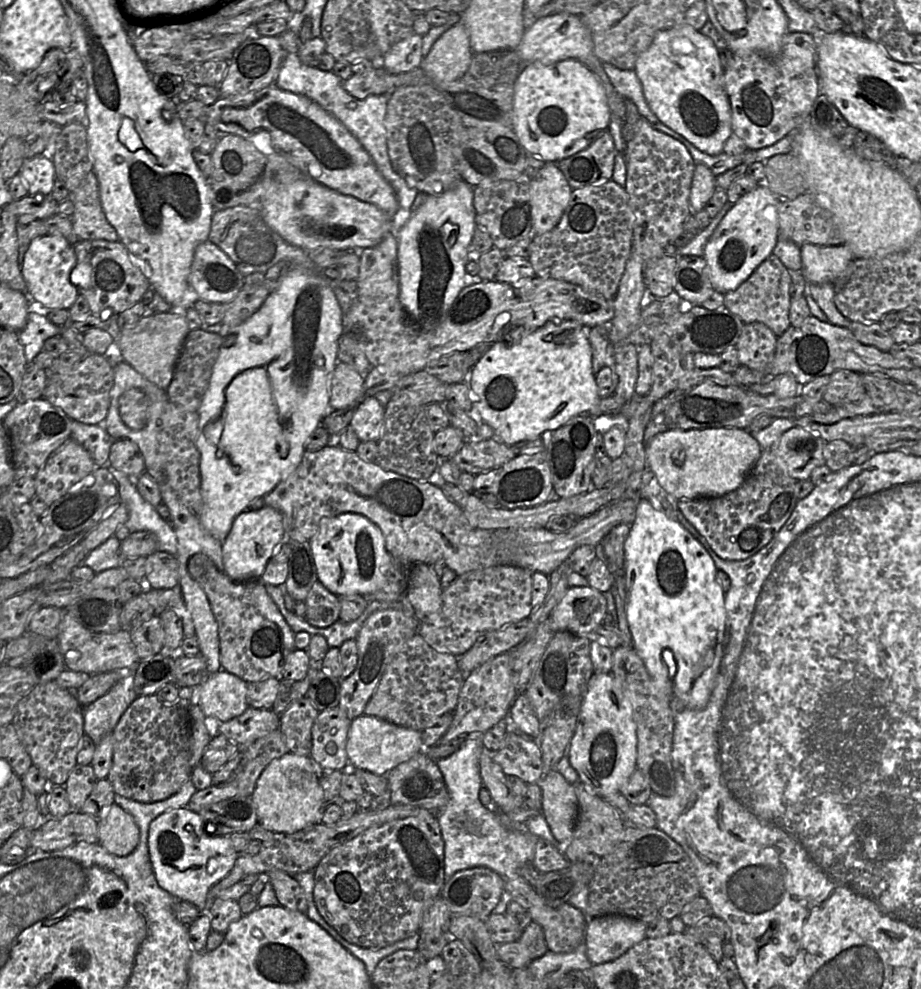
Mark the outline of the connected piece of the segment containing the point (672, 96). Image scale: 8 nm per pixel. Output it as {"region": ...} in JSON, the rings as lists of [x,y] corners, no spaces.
{"region":[[[689,25],[662,30],[638,57],[633,70],[641,82],[650,109],[666,126],[707,154],[724,152],[723,146],[733,133],[731,106],[724,88],[724,67],[719,50],[709,37]]]}

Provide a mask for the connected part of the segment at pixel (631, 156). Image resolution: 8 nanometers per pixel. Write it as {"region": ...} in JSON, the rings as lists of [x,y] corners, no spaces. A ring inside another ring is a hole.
{"region":[[[643,116],[636,123],[634,136],[627,143],[624,154],[627,162],[627,180],[624,187],[629,195],[629,205],[634,215],[634,252],[641,255],[646,268],[647,261],[665,255],[667,244],[673,244],[683,232],[685,221],[692,212],[689,196],[696,161],[684,144],[655,129]]]}

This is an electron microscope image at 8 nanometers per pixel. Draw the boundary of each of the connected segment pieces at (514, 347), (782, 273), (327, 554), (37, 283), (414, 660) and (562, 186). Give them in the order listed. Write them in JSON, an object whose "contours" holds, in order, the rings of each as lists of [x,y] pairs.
{"contours":[[[[576,320],[548,321],[542,327],[529,331],[509,329],[503,341],[493,342],[473,366],[465,383],[471,389],[472,401],[484,423],[494,429],[500,441],[513,446],[527,439],[536,439],[546,431],[557,430],[575,416],[599,417],[602,414],[599,407],[601,397],[592,367],[590,329]]],[[[771,253],[736,289],[724,294],[724,305],[744,323],[762,322],[779,337],[790,327],[790,283],[789,270]]],[[[345,512],[323,518],[310,546],[318,581],[337,596],[371,595],[385,586],[393,558],[381,529],[366,516]]],[[[46,234],[35,237],[27,246],[21,272],[31,299],[42,309],[69,309],[78,296],[78,288],[71,281],[71,271],[77,263],[74,247],[63,236]]],[[[416,633],[404,643],[401,650],[388,664],[373,696],[364,709],[364,714],[397,726],[422,731],[435,724],[445,714],[455,711],[465,676],[459,669],[457,657],[436,651],[419,633]]],[[[546,162],[531,179],[530,205],[533,235],[552,230],[567,208],[572,188],[557,162]]]]}

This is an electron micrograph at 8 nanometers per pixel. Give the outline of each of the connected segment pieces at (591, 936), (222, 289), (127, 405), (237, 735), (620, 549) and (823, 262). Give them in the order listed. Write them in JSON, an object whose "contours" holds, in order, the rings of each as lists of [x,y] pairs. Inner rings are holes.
{"contours":[[[[622,915],[588,919],[586,955],[593,965],[613,961],[645,939],[646,929],[646,923]]],[[[207,240],[195,248],[189,285],[200,300],[225,305],[245,287],[245,276],[218,246]]],[[[139,388],[126,390],[119,398],[119,414],[126,426],[141,430],[148,421],[148,395]]],[[[249,706],[241,715],[217,725],[217,733],[239,746],[247,745],[279,729],[280,716],[272,709]]],[[[621,523],[612,528],[603,540],[595,546],[596,557],[606,564],[612,576],[623,571],[625,576],[624,544],[630,529],[630,524]]],[[[805,243],[799,246],[801,271],[808,283],[834,282],[855,258],[851,249],[845,245],[815,245]]]]}

